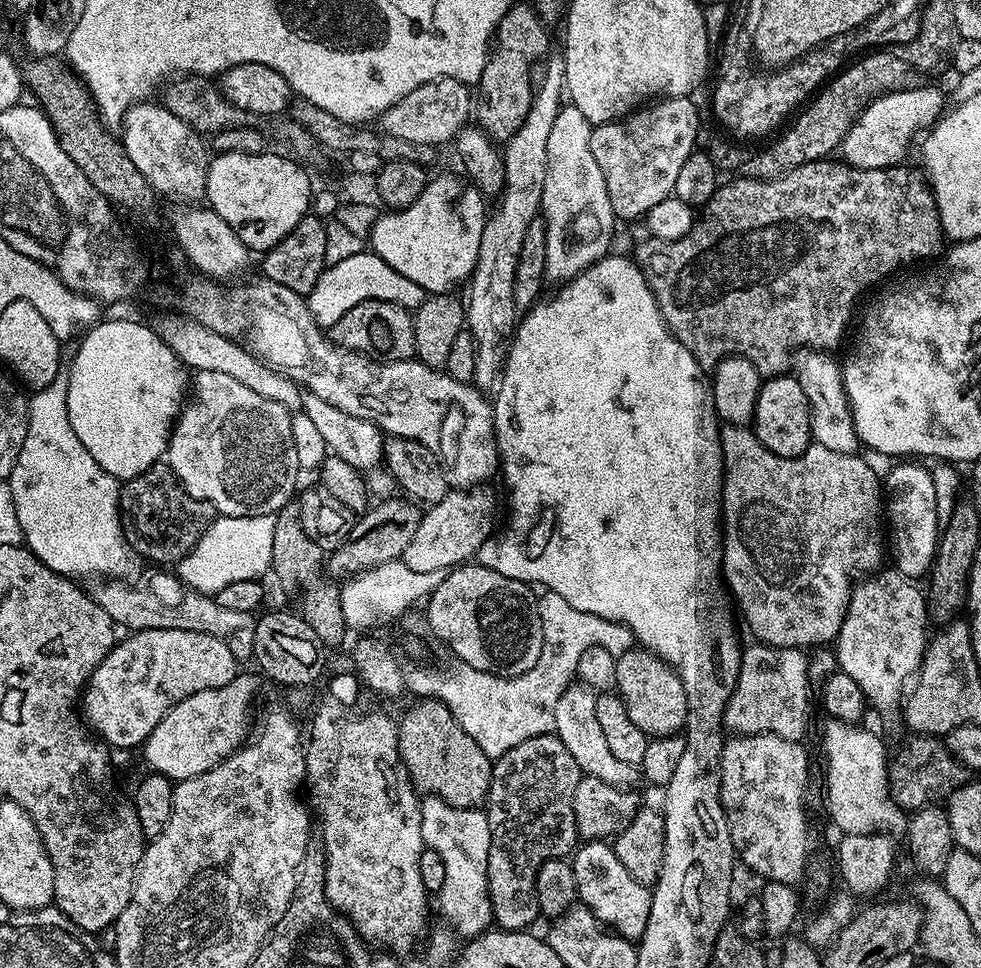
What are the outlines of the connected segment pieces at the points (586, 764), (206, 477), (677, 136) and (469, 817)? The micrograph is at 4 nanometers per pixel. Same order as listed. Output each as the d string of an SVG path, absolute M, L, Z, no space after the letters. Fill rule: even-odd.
M570 683L558 700L557 710L554 713L556 723L554 734L562 742L562 746L566 746L566 750L570 750L570 755L574 758L574 762L578 762L583 775L602 778L602 782L615 788L635 789L637 787L635 784L641 783L642 773L637 765L621 762L610 750L610 745L602 735L598 723L596 698L597 693L586 687L585 684Z
M200 371L193 375L188 397L173 425L168 440L166 463L176 480L191 497L210 502L219 515L258 517L275 515L293 501L302 469L291 437L291 413L270 398L263 398L242 382L221 371Z
M669 96L641 107L644 108L641 112L633 111L622 120L593 127L590 150L602 169L602 178L606 178L610 206L617 221L647 217L658 202L673 195L682 162L686 162L696 148L696 135L702 127L700 112L694 101L687 96Z
M424 796L419 801L422 838L436 851L446 865L446 878L438 893L440 912L449 929L457 937L475 938L493 923L488 897L488 855L490 854L490 822L487 811L480 808L450 806L437 796Z

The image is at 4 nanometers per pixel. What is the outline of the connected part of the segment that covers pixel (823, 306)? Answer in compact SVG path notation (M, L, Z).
M828 158L823 160L814 160L810 164L803 164L794 170L790 170L785 174L785 176L780 176L777 180L739 178L740 180L732 180L729 184L721 183L719 187L717 187L715 194L710 198L708 205L703 209L702 215L704 215L704 217L702 217L701 220L699 217L698 222L693 223L692 229L690 229L685 236L678 238L677 240L669 240L664 243L661 243L659 240L649 239L647 241L648 244L640 244L637 246L636 253L634 253L636 265L644 271L644 277L648 279L650 290L656 296L656 301L658 302L658 310L664 315L665 324L667 324L668 329L674 334L674 338L678 338L678 342L682 342L682 346L686 346L686 350L690 350L690 354L694 354L694 358L700 363L701 369L715 369L716 365L728 356L744 356L757 370L759 370L761 377L767 378L769 376L778 376L789 371L790 357L793 355L794 350L815 350L818 352L831 353L833 351L832 348L838 347L844 340L844 331L847 330L848 323L852 320L852 311L856 308L856 299L858 299L859 296L871 286L871 284L876 284L879 280L886 279L887 276L895 270L895 268L900 268L903 264L910 263L911 260L924 260L927 256L937 255L936 257L939 257L941 255L942 249L946 244L944 229L940 227L940 215L936 209L936 199L932 197L932 189L926 183L925 177L921 175L919 171L917 171L918 173L907 172L907 167L904 166L883 168L882 170L862 170L861 168L851 168L848 164L843 162L835 162L836 164L831 164L832 162L833 161Z

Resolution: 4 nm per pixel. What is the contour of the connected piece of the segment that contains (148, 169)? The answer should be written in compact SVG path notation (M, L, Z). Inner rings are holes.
M137 102L131 104L126 110L122 127L118 132L119 139L124 146L124 152L134 162L134 166L146 178L146 182L152 187L152 191L157 197L169 196L172 202L200 202L206 196L206 178L208 177L208 161L210 159L209 149L202 141L201 133L195 132L186 122L182 122L180 116L172 113L171 107L156 102Z

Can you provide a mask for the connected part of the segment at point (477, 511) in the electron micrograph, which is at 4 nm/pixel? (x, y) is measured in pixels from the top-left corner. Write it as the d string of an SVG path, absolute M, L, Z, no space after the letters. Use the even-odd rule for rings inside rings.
M484 486L452 490L442 502L431 505L423 513L421 524L406 547L402 561L414 571L451 570L475 557L478 546L493 535L492 515L496 512L496 496Z

